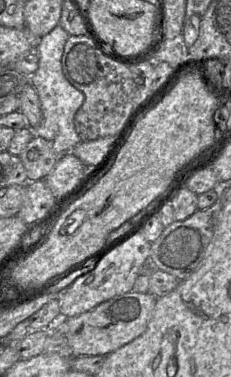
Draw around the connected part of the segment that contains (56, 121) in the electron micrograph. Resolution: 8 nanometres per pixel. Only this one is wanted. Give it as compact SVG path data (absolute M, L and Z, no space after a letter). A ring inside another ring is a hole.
M58 24L48 34L37 39L35 52L39 58L38 69L30 76L30 83L36 90L42 109L42 120L36 128L30 128L34 137L51 142L55 152L62 156L82 142L74 126L76 112L82 106L85 97L66 79L62 69L62 55L69 34Z

